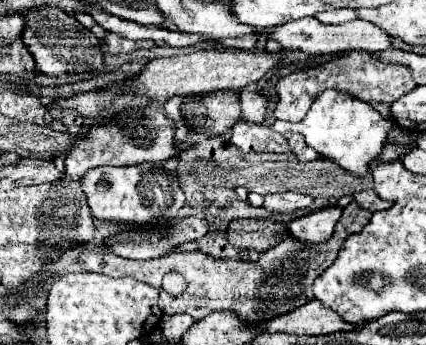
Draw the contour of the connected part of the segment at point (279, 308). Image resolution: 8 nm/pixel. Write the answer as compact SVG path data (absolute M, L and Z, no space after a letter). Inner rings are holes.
M355 202L345 206L341 220L335 226L335 232L331 240L325 244L315 244L315 246L305 246L299 244L295 238L285 238L279 244L275 244L269 252L261 252L257 262L241 262L241 260L221 260L213 258L203 252L175 252L157 260L147 260L147 262L135 262L135 260L123 260L115 254L97 254L97 252L81 252L79 264L89 270L89 272L101 272L105 276L133 276L141 280L143 276L163 276L169 270L177 270L179 274L185 276L187 280L187 290L181 296L172 296L162 290L159 296L159 307L165 314L189 314L193 316L195 322L205 318L207 314L215 310L231 310L235 312L241 320L243 326L259 326L265 320L273 320L275 316L283 316L309 300L313 300L313 282L317 276L329 268L335 258L339 248L343 246L345 238L349 234L361 232L365 224L369 224L371 212L359 208Z

